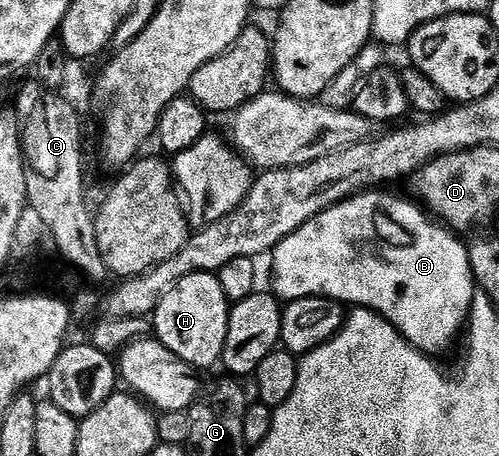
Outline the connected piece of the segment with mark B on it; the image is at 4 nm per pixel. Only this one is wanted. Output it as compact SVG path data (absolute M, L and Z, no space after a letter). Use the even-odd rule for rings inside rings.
M366 189L328 207L273 248L276 290L285 297L302 299L319 294L342 305L376 311L413 347L426 353L445 351L460 331L462 334L473 310L475 280L468 246L461 244L450 228L430 218L416 202L408 203L403 196L387 190L391 189Z

